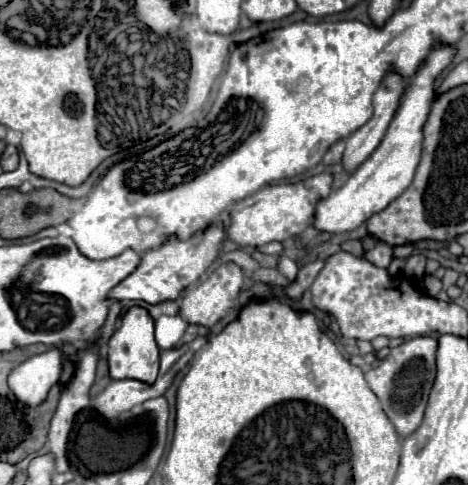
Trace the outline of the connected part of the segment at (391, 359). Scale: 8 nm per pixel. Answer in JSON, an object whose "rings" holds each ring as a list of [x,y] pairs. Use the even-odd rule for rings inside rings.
{"rings":[[[413,337],[409,341],[403,341],[399,347],[391,349],[391,353],[381,361],[379,367],[373,367],[365,373],[365,381],[379,397],[383,411],[387,413],[387,417],[391,419],[401,437],[411,435],[423,419],[425,403],[435,379],[435,347],[435,337]]]}

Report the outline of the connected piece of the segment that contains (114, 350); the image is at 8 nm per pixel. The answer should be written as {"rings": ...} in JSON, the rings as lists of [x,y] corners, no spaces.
{"rings":[[[131,307],[121,321],[117,333],[109,339],[109,371],[113,379],[143,379],[145,383],[153,383],[159,371],[159,347],[153,335],[153,319],[143,307]]]}

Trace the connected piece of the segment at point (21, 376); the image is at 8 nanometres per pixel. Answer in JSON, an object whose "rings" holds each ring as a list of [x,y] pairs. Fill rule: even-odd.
{"rings":[[[53,345],[41,355],[33,355],[15,367],[9,375],[9,387],[27,407],[39,407],[53,385],[59,383],[65,357],[61,347]]]}

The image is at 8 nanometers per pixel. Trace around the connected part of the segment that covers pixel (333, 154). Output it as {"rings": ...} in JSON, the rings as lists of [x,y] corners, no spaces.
{"rings":[[[337,141],[323,157],[323,165],[335,165],[335,163],[341,163],[341,157],[343,157],[343,149],[345,149],[345,143],[343,141]]]}

